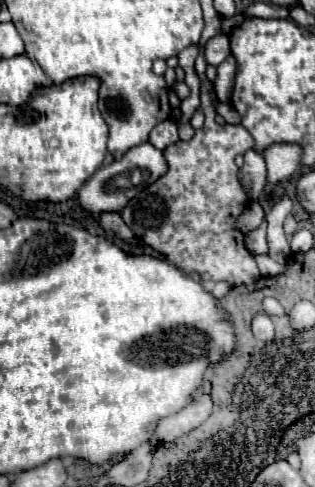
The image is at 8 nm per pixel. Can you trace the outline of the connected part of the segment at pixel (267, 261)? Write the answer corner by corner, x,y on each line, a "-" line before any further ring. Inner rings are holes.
253,255
253,259
255,259
263,277
277,277
277,275
283,275
287,271
287,265
275,263
269,255

